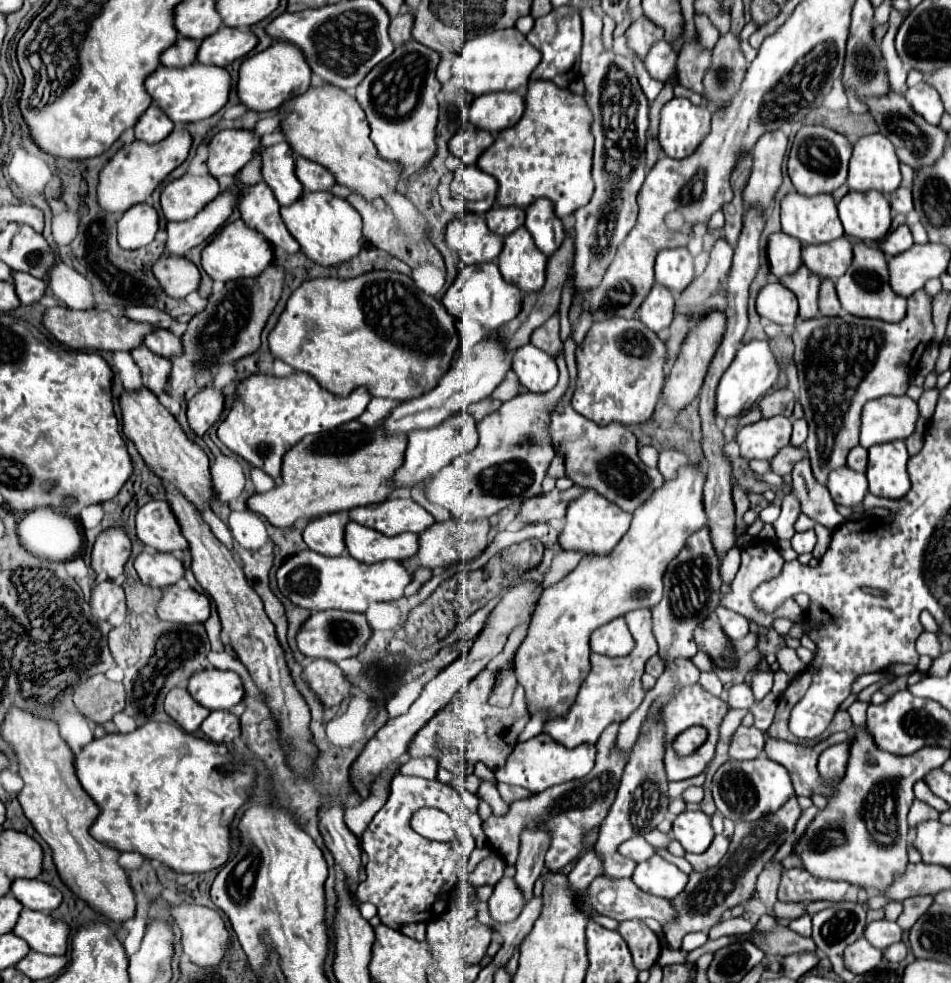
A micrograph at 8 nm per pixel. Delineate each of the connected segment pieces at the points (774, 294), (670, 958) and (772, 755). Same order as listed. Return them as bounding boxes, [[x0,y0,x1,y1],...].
[[756,282,798,326],[658,948,688,966],[764,732,848,798]]

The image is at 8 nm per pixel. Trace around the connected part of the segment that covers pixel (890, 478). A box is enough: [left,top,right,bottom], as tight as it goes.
[868,440,910,498]

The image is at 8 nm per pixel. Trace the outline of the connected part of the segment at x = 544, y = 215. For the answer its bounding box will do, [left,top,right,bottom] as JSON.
[526,198,564,256]

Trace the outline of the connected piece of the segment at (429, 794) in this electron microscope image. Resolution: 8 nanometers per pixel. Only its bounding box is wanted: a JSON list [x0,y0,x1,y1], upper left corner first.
[358,774,476,928]

